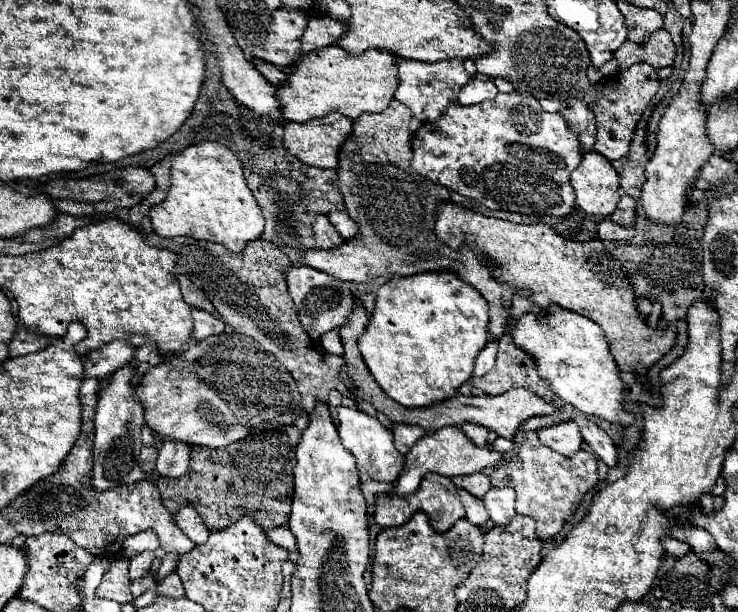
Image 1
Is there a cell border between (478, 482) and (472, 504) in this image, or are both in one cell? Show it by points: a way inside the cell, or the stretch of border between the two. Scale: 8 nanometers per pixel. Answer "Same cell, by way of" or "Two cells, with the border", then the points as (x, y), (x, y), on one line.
Two cells, with the border (459, 487), (461, 489), (464, 489), (466, 492), (469, 492), (470, 496), (482, 498)

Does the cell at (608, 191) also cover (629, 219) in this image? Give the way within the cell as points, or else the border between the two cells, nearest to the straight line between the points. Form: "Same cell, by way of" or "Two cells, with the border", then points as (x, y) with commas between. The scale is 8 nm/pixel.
Two cells, with the border (610, 217), (615, 212), (615, 209), (617, 209), (617, 205), (619, 204), (619, 201), (621, 200), (623, 193)

